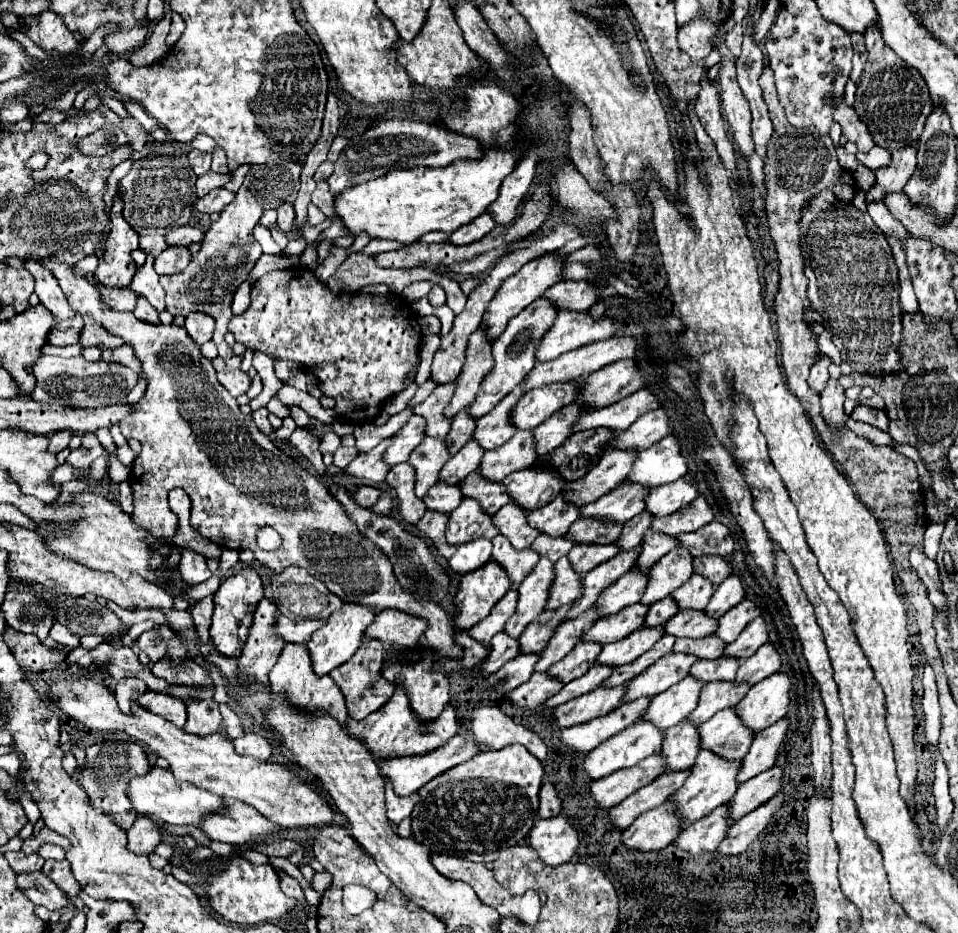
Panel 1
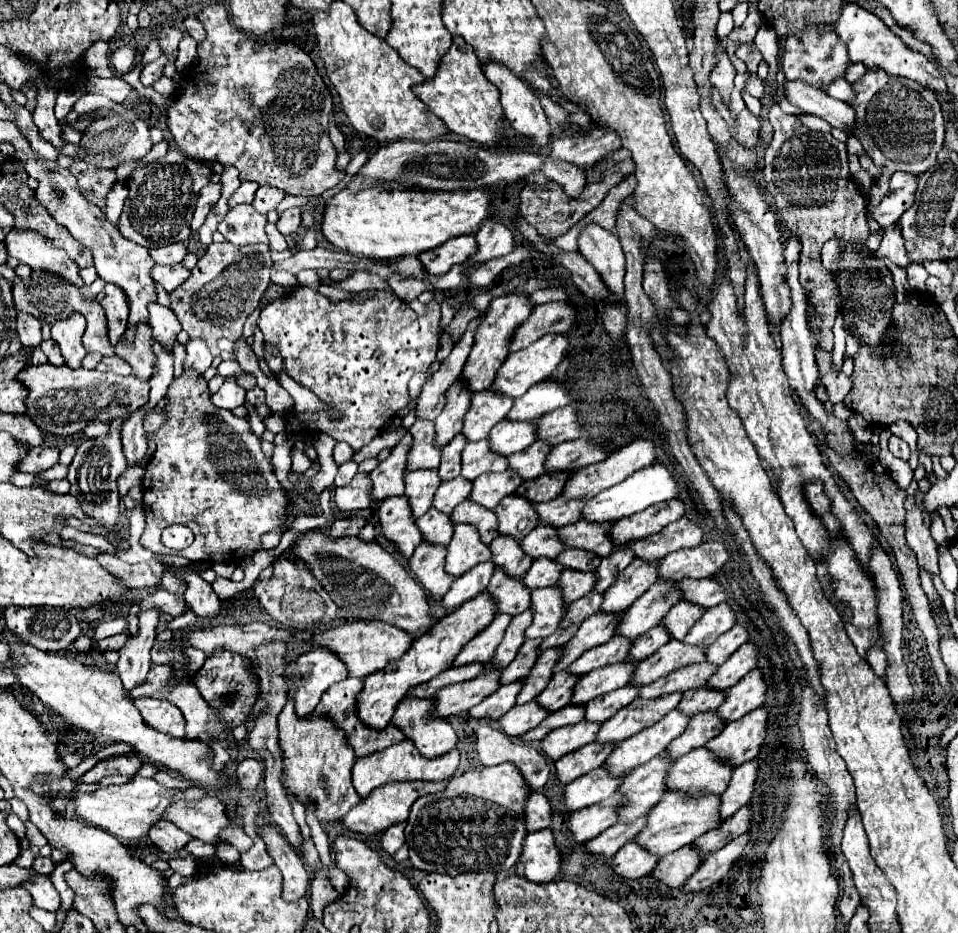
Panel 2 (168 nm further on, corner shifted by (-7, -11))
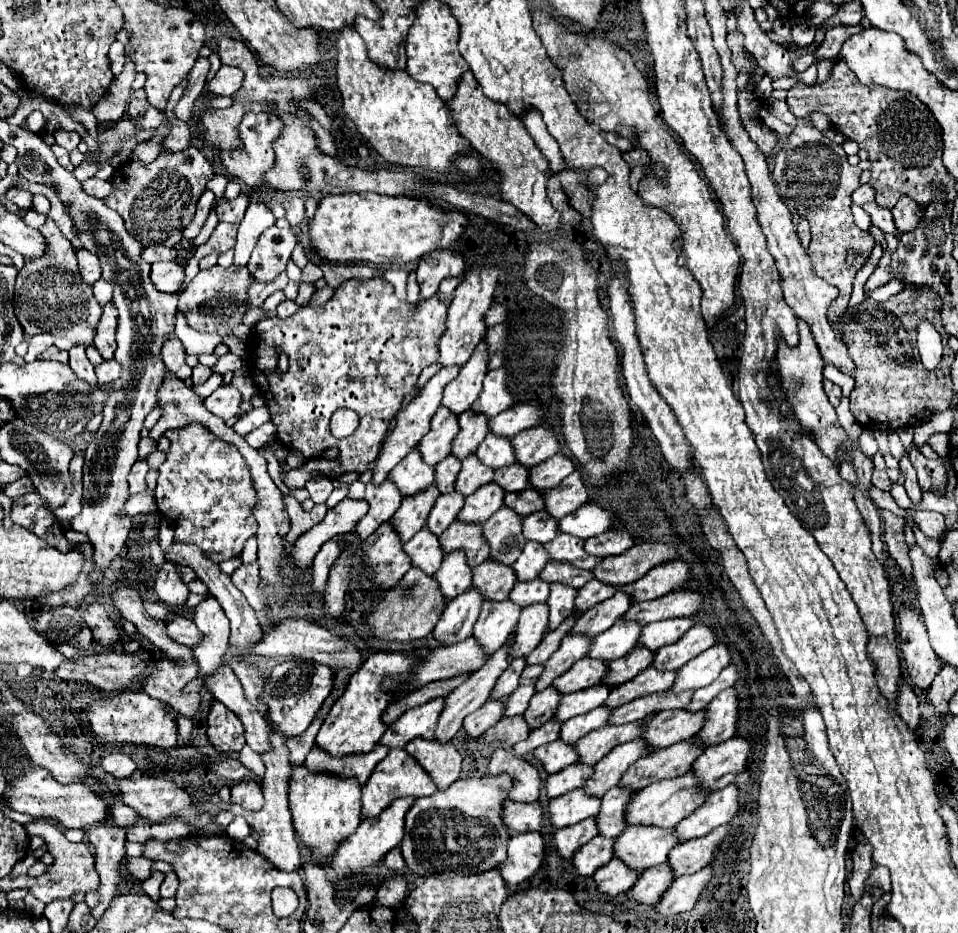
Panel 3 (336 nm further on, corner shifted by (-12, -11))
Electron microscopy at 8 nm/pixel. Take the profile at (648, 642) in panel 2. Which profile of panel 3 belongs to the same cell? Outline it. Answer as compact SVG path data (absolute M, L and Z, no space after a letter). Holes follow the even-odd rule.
M634 647L624 657L608 663L608 673L604 675L602 685L616 687L624 681L630 681L632 677L638 675L638 671L644 671L652 663L652 655L654 653L644 647Z

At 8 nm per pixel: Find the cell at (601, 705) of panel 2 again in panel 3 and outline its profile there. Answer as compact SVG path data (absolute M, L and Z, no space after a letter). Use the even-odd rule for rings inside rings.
M598 707L586 715L578 715L578 717L572 717L564 723L564 727L560 729L560 739L568 745L576 743L580 737L588 735L588 731L594 731L594 729L600 729L602 725L608 723L608 717L610 717L610 709L606 707Z

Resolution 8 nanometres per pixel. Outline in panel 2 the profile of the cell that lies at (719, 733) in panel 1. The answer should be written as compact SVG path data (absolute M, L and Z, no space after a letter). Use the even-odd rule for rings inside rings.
M697 747L677 759L669 771L669 791L681 793L715 793L721 795L731 781L735 767L723 767L707 747Z

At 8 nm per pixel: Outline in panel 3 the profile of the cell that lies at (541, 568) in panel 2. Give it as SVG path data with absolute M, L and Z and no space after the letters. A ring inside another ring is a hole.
M540 579L516 583L510 591L510 601L518 607L528 607L534 603L546 603L548 599L548 583L540 583Z

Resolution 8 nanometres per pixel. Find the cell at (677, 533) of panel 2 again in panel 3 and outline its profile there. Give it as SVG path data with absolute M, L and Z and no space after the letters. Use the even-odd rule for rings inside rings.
M648 541L642 545L630 547L620 555L602 559L600 563L596 563L592 573L594 573L594 579L606 585L618 587L618 585L638 581L646 571L674 557L676 557L676 551L672 545L666 545L662 541L660 543Z

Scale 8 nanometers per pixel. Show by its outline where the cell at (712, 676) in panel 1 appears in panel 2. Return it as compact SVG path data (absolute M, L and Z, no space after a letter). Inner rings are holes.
M697 687L697 689L683 693L679 709L687 715L717 709L719 703L723 703L723 695L725 691L711 691L711 687Z

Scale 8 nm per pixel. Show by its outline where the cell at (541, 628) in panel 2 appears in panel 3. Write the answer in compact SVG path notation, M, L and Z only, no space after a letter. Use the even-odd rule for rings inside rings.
M536 603L522 609L516 631L514 643L510 647L510 657L526 657L544 637L548 625L548 605Z

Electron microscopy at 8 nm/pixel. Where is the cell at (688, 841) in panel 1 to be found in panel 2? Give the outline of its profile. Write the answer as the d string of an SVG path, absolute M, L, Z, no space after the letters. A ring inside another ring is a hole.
M687 845L679 851L673 851L671 855L665 855L651 875L669 887L683 887L683 883L687 883L687 877L691 877L691 871L695 871L701 861L703 859L699 859L699 851Z

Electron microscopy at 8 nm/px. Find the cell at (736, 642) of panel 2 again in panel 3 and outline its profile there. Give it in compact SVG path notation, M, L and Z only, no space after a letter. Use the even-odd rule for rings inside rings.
M724 643L710 647L702 655L688 661L676 673L672 693L680 693L680 691L688 691L688 689L696 691L700 687L710 685L720 675L720 671L724 667L728 667L728 663L730 663L730 653L728 653L728 647Z

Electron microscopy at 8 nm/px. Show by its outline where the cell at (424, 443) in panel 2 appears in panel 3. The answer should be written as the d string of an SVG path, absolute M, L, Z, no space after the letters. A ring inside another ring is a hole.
M414 449L410 455L406 455L402 463L398 463L398 467L394 467L388 479L398 487L402 497L410 497L434 483L434 467L426 465L418 449Z

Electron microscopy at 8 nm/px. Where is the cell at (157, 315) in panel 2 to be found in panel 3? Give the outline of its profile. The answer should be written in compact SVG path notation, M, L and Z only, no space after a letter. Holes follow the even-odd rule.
M172 339L172 341L164 343L162 361L164 361L164 367L168 369L168 373L176 375L176 379L186 381L192 375L192 367L188 367L184 361L184 347L182 347L180 339Z

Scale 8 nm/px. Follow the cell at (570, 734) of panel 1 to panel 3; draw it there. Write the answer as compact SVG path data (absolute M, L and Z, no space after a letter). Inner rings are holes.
M574 763L554 775L548 775L546 779L546 793L548 793L548 799L554 799L554 797L560 797L568 791L574 791L574 789L580 789L592 775L594 767L590 765L582 765L582 763Z

